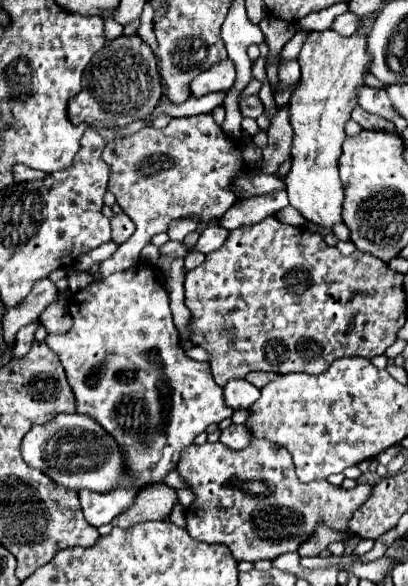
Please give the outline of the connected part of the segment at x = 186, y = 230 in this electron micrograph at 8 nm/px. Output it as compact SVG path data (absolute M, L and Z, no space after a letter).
M184 218L184 220L174 220L174 222L170 224L170 228L168 228L168 236L170 236L170 240L182 242L184 236L190 234L192 230L196 230L196 228L198 228L198 222L196 222L196 220L188 220L188 218Z

